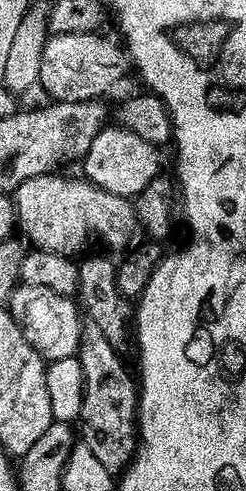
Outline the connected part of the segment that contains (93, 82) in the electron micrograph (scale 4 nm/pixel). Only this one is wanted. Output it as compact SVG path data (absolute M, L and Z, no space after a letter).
M101 33L81 34L80 36L54 36L49 39L43 52L43 64L40 65L40 86L51 94L54 102L93 102L101 99L128 70L128 54L121 45L113 46Z

